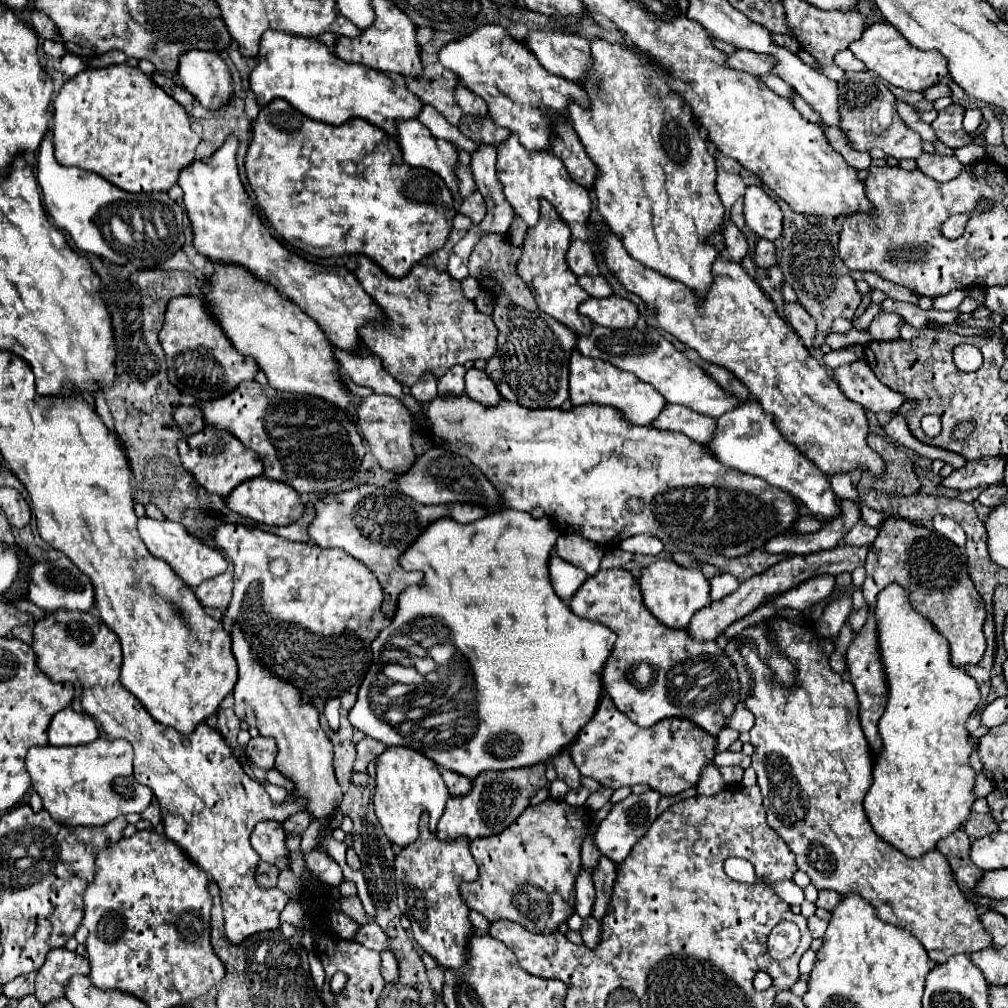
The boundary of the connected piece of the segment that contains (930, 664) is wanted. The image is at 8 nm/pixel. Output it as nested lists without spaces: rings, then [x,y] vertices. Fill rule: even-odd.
[[[887,585],[875,603],[879,653],[887,681],[887,705],[877,723],[883,749],[873,757],[873,783],[863,799],[867,819],[875,833],[907,857],[921,857],[935,849],[937,841],[963,825],[975,801],[975,771],[969,765],[973,745],[965,733],[965,723],[979,703],[977,681],[951,663],[949,643],[927,617],[913,611],[909,591],[901,585]]]

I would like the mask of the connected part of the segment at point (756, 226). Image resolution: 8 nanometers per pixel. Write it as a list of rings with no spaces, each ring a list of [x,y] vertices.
[[[747,187],[745,191],[745,221],[761,239],[775,241],[781,237],[781,207],[761,187]]]

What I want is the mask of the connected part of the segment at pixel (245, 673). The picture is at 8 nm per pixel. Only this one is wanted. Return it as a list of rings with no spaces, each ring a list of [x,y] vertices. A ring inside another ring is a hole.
[[[237,625],[233,627],[233,653],[241,671],[233,689],[237,717],[247,721],[249,727],[257,727],[263,737],[273,737],[277,741],[279,753],[275,769],[295,781],[295,795],[305,795],[309,799],[307,811],[311,811],[315,819],[329,817],[341,803],[341,788],[335,781],[331,765],[333,745],[319,725],[319,711],[309,703],[301,705],[301,695],[293,685],[287,685],[259,665],[243,637],[243,631]]]

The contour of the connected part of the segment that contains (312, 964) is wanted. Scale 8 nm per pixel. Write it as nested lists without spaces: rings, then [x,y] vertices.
[[[310,952],[308,954],[308,962],[311,976],[313,977],[315,986],[319,991],[325,983],[325,971],[321,965],[319,957],[317,957],[317,953]]]

